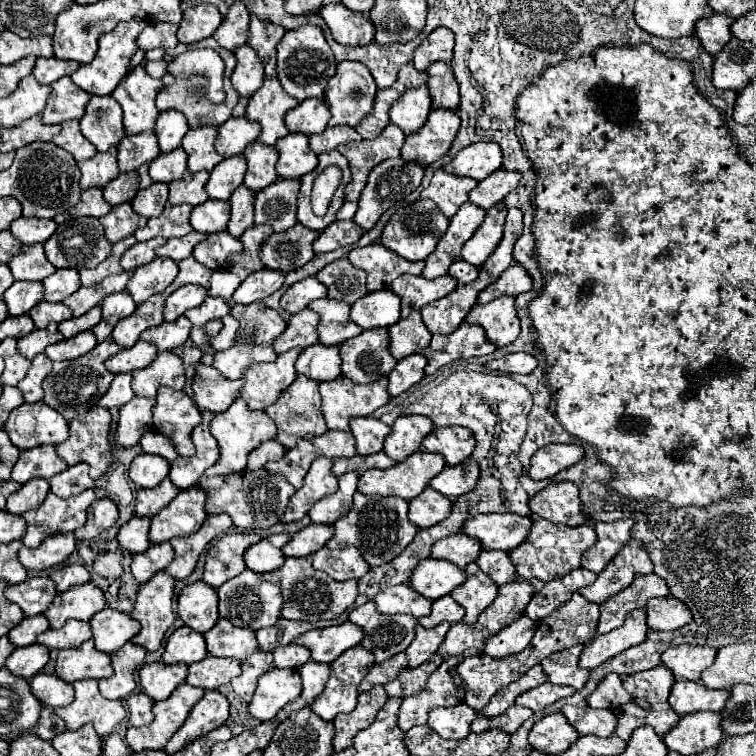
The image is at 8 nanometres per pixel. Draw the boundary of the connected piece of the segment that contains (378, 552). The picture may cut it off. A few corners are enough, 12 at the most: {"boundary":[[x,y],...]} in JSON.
{"boundary":[[356,492],[328,546],[356,546],[374,568],[418,528],[404,498]]}

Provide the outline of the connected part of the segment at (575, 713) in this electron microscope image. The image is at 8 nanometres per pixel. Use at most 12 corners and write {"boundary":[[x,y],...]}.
{"boundary":[[564,706],[562,714],[582,736],[608,738],[616,730],[610,710]]}

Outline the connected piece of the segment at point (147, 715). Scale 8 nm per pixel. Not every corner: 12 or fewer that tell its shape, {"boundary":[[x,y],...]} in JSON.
{"boundary":[[146,694],[126,698],[128,726],[150,724],[152,700]]}

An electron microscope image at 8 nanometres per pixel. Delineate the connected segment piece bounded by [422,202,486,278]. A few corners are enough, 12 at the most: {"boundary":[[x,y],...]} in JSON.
{"boundary":[[470,202],[450,220],[436,250],[426,258],[424,278],[438,278],[460,260],[466,240],[486,212]]}

